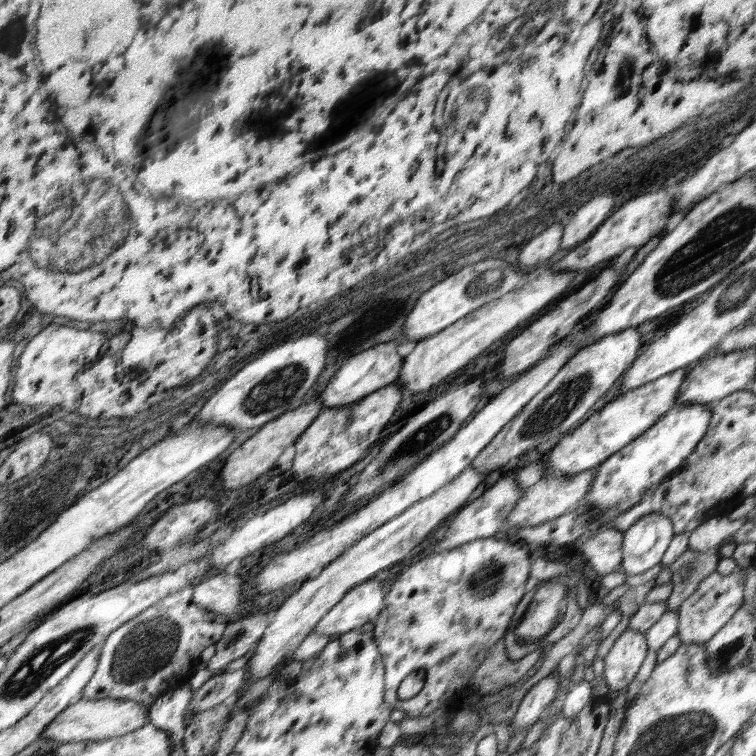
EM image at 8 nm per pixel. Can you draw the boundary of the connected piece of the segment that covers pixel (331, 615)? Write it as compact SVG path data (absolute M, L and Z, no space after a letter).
M374 579L358 584L333 606L311 634L318 632L333 638L373 623L384 609L386 598L386 592Z

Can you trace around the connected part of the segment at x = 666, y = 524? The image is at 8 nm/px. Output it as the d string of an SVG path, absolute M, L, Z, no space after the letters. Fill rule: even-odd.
M661 512L646 514L624 532L622 567L626 575L643 574L661 563L672 541L672 521Z

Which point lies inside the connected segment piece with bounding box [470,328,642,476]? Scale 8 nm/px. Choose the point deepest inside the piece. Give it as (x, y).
(567, 398)

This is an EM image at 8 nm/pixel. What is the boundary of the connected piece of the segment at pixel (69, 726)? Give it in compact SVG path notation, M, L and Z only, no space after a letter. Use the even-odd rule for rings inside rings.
M78 698L73 704L58 714L55 722L48 726L41 734L41 738L53 738L60 742L78 742L79 740L103 741L107 738L124 736L129 732L146 725L149 720L146 708L138 705L135 700L122 698L102 698L100 700L88 700Z

